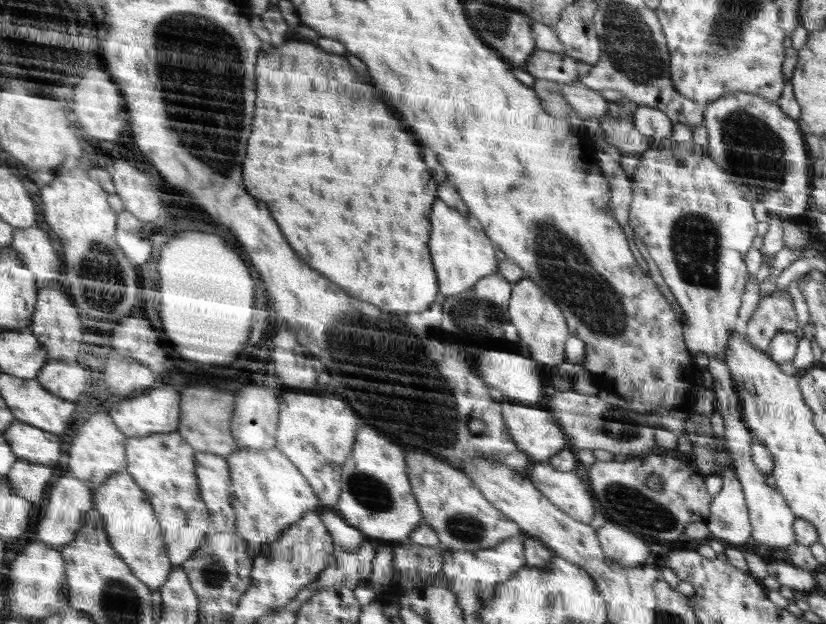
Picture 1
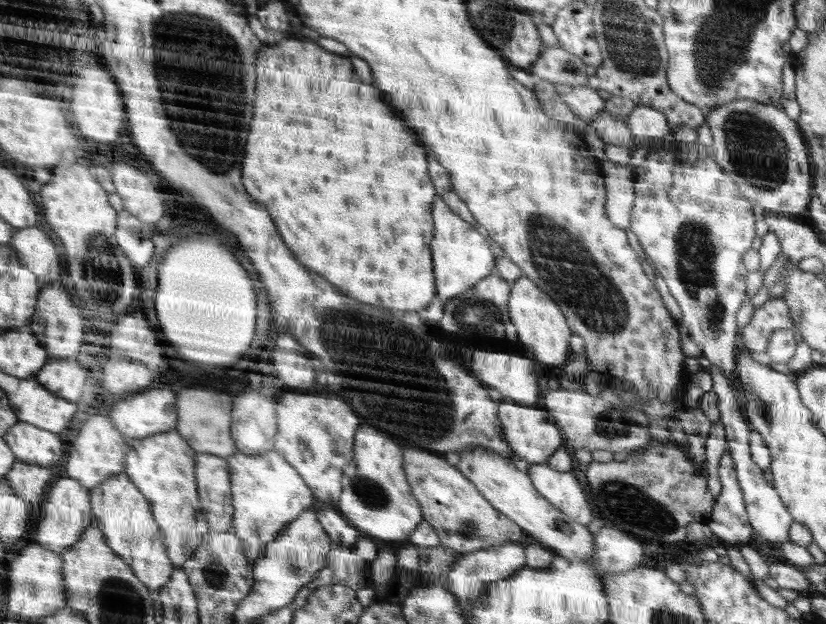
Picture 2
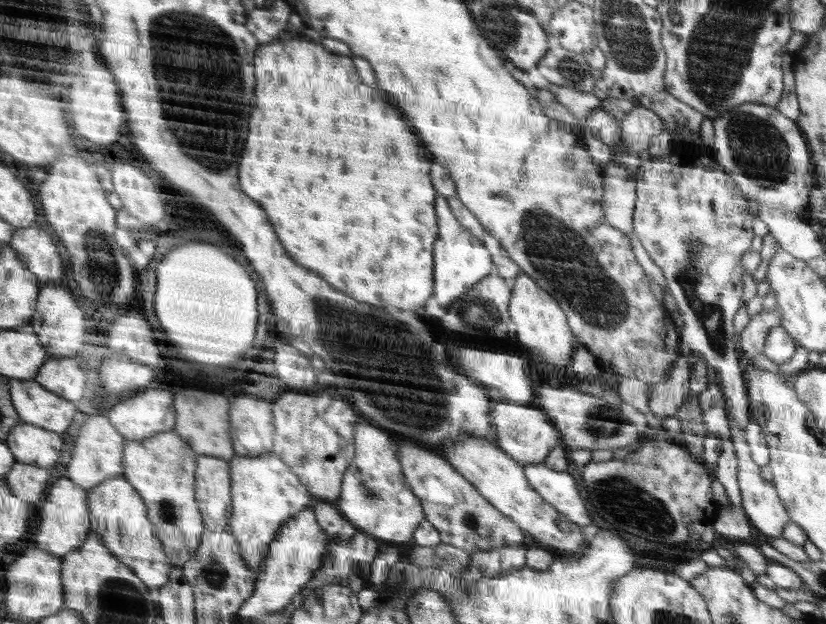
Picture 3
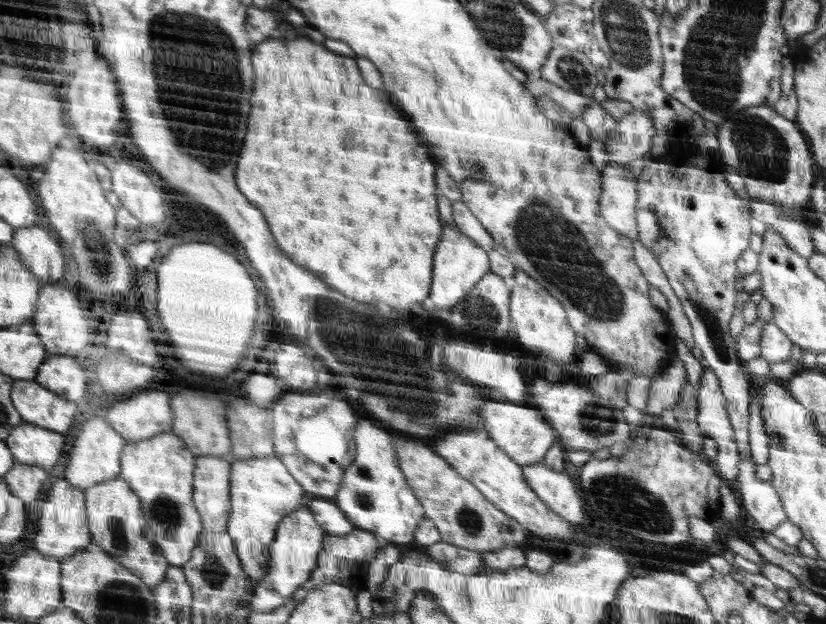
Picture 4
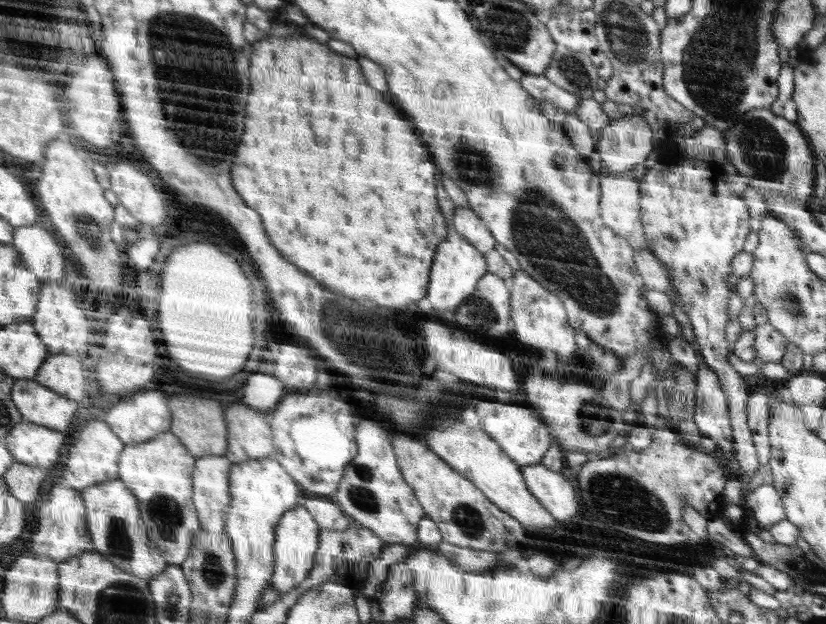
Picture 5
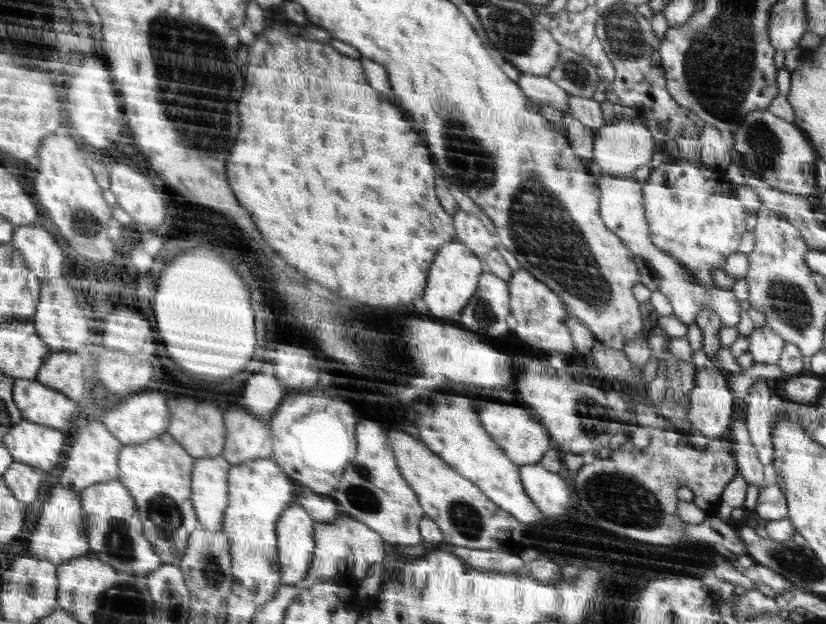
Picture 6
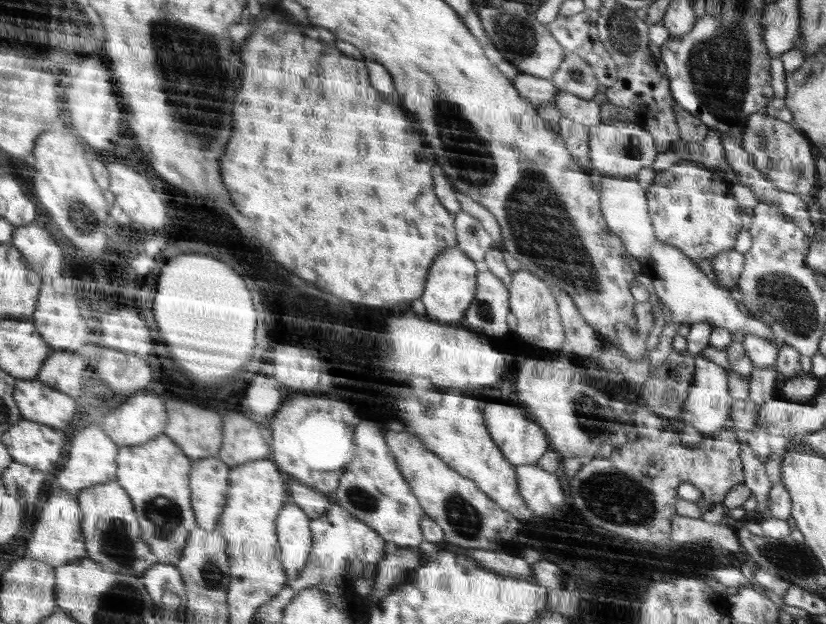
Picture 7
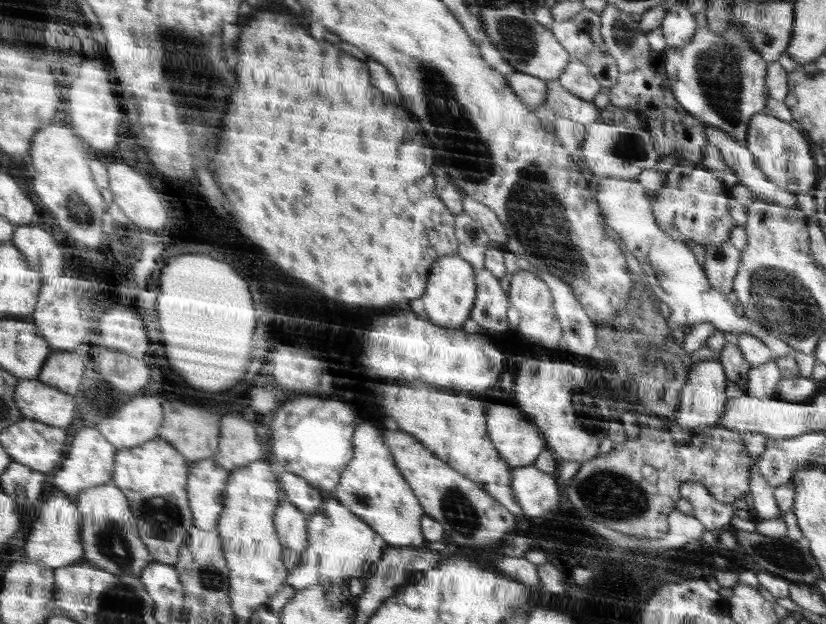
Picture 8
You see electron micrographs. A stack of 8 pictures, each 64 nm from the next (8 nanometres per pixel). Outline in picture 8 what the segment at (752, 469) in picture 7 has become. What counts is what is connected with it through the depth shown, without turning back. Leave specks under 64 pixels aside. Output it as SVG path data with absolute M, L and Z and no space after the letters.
M754 460L750 467L749 488L754 499L752 508L760 519L774 520L774 518L778 518L780 520L783 518L780 509L778 509L778 503L776 503L773 486L770 486L760 474Z

